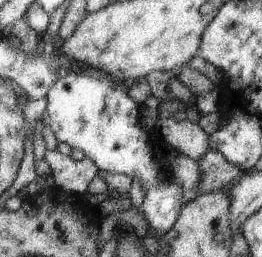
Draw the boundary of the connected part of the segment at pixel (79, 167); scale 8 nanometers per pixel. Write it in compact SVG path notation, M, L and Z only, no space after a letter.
M47 150L43 158L48 162L50 175L55 178L57 186L70 194L83 196L92 178L101 174L94 162L88 160L88 157L86 160L75 161L70 155Z

